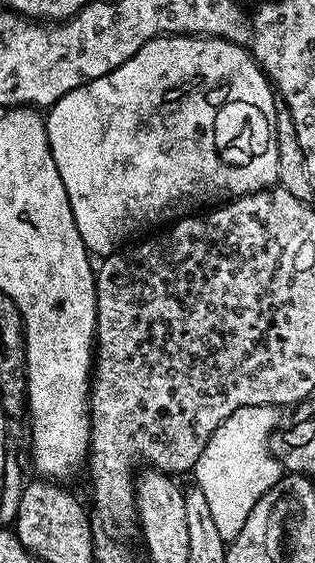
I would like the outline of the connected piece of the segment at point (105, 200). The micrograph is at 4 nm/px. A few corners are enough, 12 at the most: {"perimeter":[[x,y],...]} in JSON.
{"perimeter":[[158,35],[46,112],[106,257],[276,182],[246,46]]}

